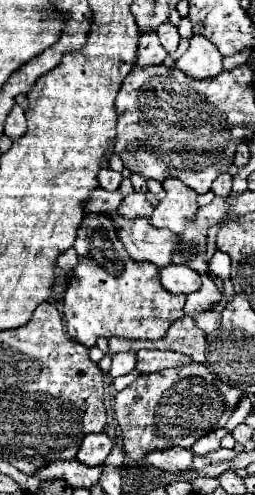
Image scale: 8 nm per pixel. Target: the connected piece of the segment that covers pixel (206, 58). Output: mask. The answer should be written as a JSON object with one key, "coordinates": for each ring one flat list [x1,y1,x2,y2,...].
{"coordinates":[[194,35,190,39,188,51,176,61,176,67,182,69,188,77,210,79,222,73,222,55,206,37]]}

